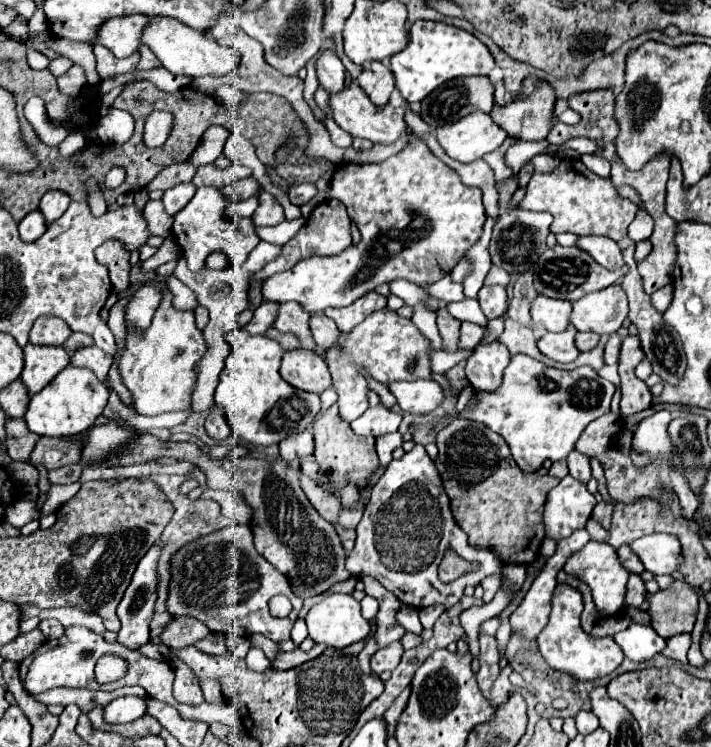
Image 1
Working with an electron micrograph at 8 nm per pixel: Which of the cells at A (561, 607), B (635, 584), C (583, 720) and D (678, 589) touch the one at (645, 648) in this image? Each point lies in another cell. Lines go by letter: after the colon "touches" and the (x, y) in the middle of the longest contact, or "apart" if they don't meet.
A: touches (619, 646)
B: apart
C: apart
D: touches (651, 627)

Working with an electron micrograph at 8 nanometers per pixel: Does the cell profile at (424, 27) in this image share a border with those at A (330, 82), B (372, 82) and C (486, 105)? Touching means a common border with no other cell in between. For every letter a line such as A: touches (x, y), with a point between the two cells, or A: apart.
A: apart
B: touches (393, 76)
C: touches (452, 79)

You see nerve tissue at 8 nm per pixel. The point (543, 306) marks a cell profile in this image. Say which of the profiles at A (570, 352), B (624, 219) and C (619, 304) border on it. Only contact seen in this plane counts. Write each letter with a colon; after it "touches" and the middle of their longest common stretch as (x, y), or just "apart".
A: touches (560, 331)
B: apart
C: touches (571, 313)

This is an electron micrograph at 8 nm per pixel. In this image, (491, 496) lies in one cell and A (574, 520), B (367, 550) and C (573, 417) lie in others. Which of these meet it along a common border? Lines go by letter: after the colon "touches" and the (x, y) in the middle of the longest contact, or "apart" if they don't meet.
A: touches (544, 507)
B: touches (457, 522)
C: touches (503, 439)

